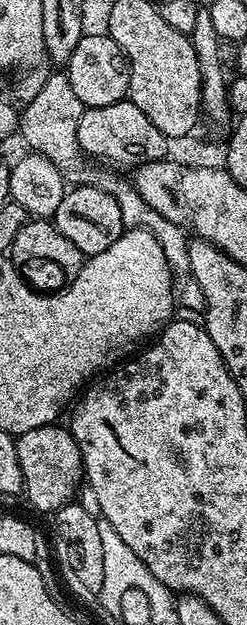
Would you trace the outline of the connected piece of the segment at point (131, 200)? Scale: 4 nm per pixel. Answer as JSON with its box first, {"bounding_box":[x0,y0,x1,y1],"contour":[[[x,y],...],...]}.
{"bounding_box":[18,72,206,314],"contour":[[[54,72],[39,89],[39,94],[24,104],[20,112],[20,125],[18,127],[19,139],[28,146],[28,150],[36,154],[45,155],[59,169],[66,184],[70,186],[86,186],[101,189],[105,193],[111,193],[115,201],[119,203],[120,213],[126,228],[141,227],[149,231],[163,247],[163,253],[167,256],[168,267],[172,271],[174,298],[178,306],[192,309],[204,314],[206,309],[206,297],[203,289],[200,289],[197,278],[191,271],[191,259],[189,253],[189,237],[184,228],[167,221],[161,214],[152,209],[151,205],[144,201],[128,178],[121,178],[111,171],[93,167],[78,141],[79,120],[84,111],[82,102],[72,88],[68,74]]]}

